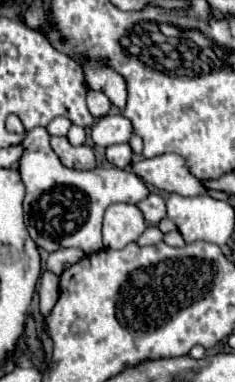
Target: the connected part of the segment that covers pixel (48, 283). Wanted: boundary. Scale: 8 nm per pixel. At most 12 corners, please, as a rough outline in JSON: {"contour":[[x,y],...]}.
{"contour":[[41,277],[41,315],[47,319],[59,299],[59,277]]}

